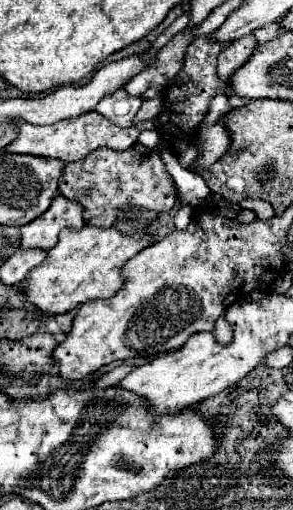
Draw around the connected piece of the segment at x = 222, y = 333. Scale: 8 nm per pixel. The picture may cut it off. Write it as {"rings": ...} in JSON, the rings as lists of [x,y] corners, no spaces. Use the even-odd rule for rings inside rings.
{"rings":[[[221,316],[213,328],[213,336],[219,344],[231,344],[233,342],[233,328],[227,324],[225,316]]]}

